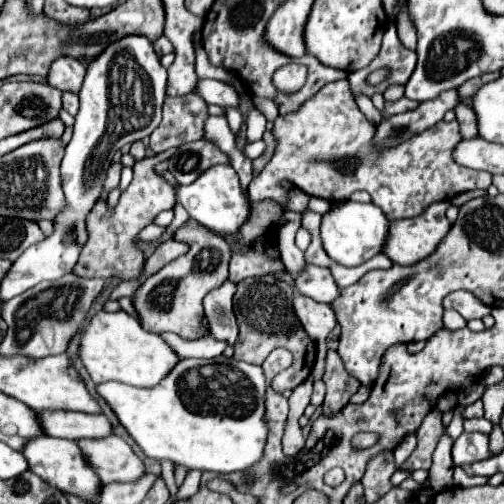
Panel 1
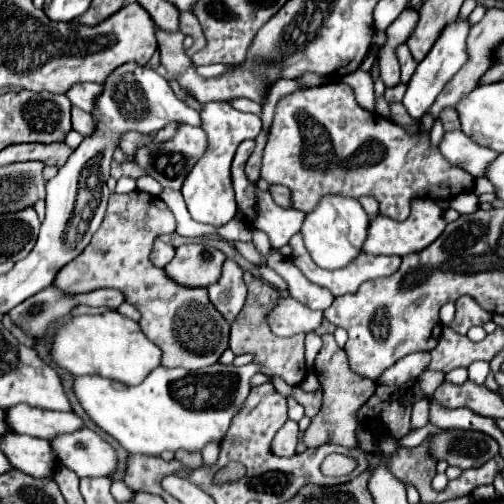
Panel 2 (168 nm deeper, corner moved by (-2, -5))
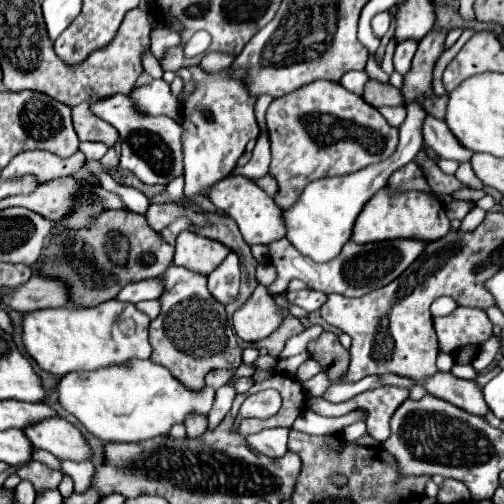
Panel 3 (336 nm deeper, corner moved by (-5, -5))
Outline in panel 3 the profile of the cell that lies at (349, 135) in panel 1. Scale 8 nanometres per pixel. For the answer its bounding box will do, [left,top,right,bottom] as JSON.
[266,80,398,210]

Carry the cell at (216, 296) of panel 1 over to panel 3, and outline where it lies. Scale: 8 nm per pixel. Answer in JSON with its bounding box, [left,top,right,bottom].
[208,252,240,304]

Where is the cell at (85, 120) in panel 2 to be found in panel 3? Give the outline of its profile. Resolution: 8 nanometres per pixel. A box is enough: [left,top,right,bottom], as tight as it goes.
[72,104,118,146]

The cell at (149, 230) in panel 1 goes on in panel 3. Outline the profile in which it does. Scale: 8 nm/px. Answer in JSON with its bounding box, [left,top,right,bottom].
[286,290,326,312]

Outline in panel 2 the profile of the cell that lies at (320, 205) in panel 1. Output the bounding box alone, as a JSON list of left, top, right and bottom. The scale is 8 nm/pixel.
[231,140,305,248]

